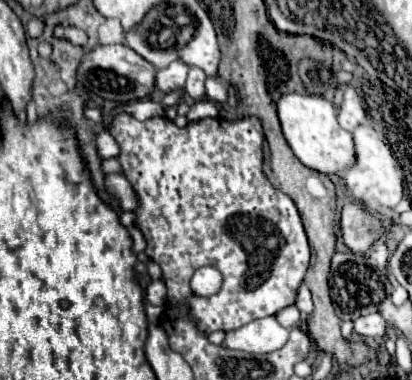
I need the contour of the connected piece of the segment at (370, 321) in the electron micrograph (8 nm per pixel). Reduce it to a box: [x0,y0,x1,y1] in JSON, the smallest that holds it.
[354,314,388,338]

